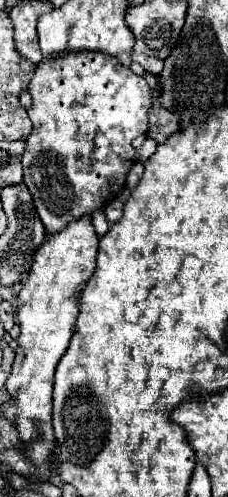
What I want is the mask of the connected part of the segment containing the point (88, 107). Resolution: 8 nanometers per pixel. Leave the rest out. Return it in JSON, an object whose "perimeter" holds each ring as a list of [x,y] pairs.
{"perimeter":[[[67,53],[65,57],[43,57],[33,83],[29,83],[29,93],[33,103],[27,113],[33,121],[33,131],[25,141],[27,149],[23,153],[25,185],[33,195],[45,229],[55,233],[73,219],[101,209],[107,203],[105,197],[115,197],[125,187],[127,171],[135,161],[131,141],[147,133],[151,89],[145,77],[135,75],[117,57],[105,53]]]}

